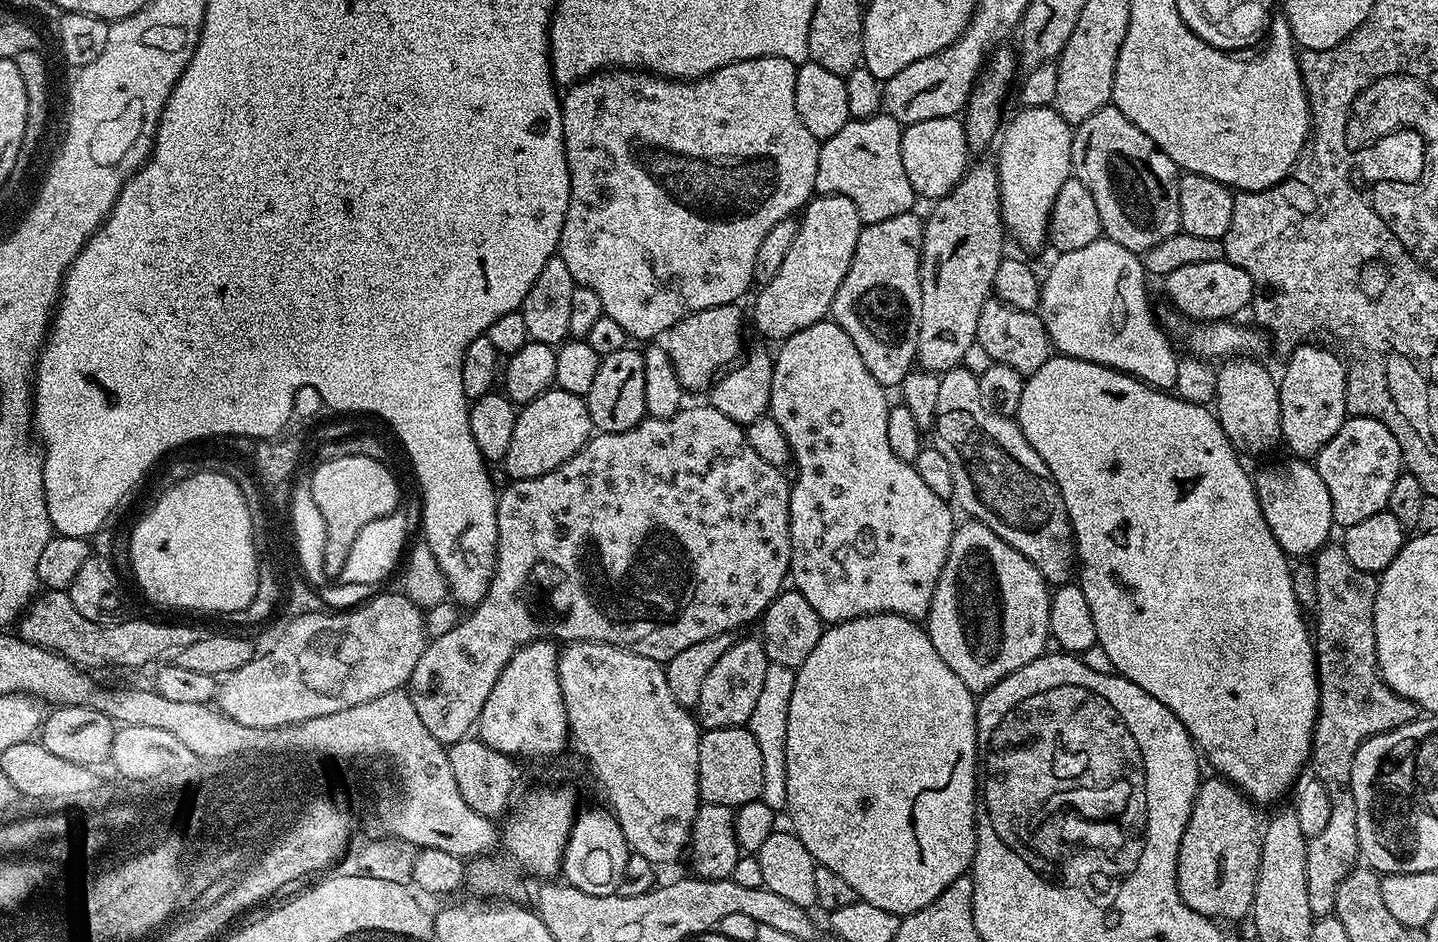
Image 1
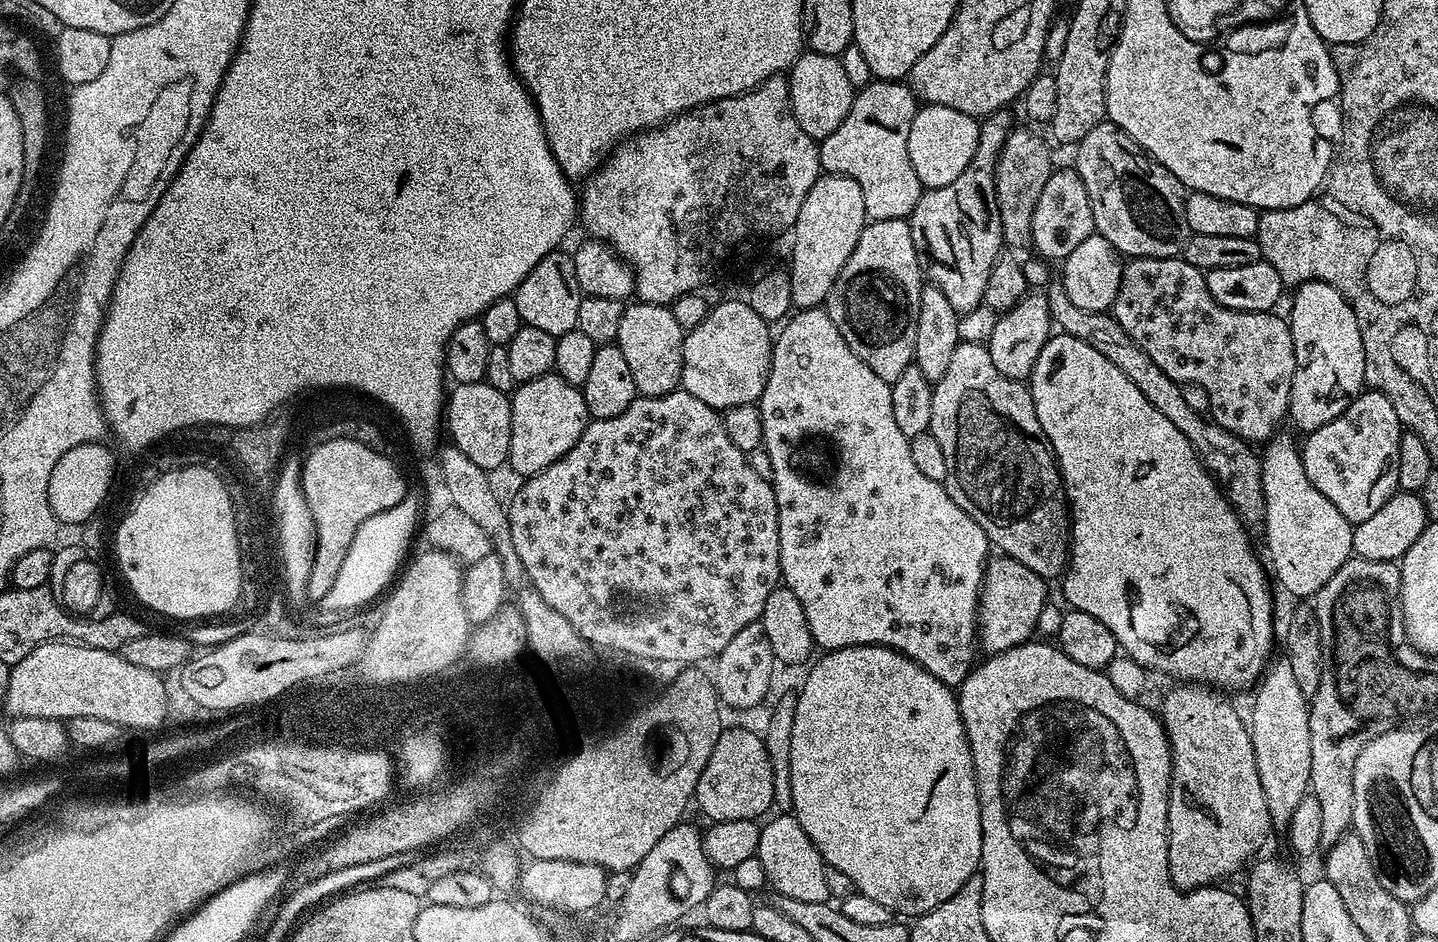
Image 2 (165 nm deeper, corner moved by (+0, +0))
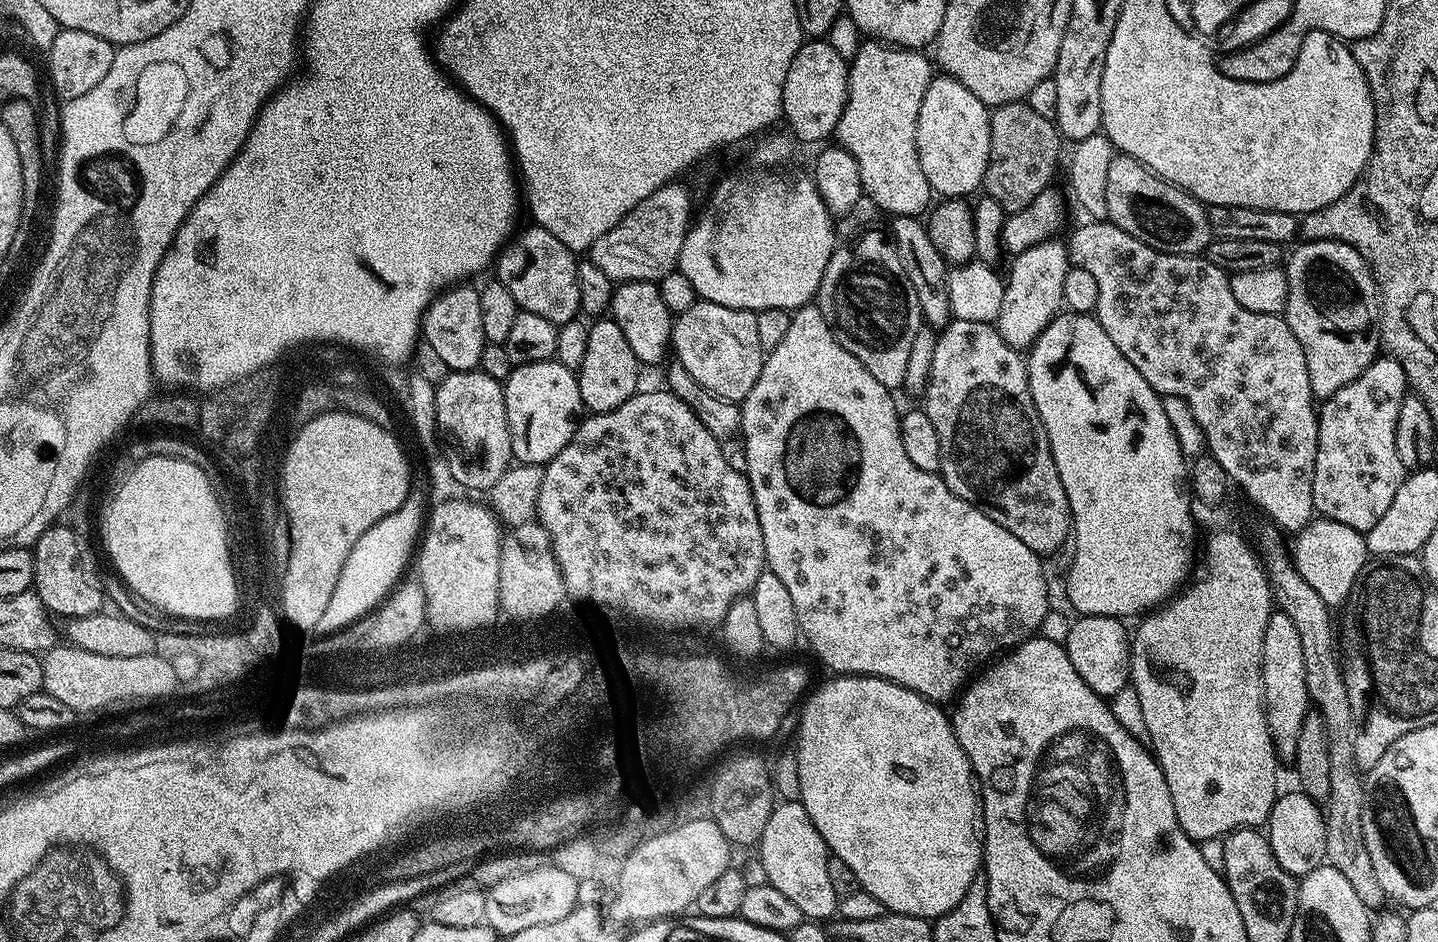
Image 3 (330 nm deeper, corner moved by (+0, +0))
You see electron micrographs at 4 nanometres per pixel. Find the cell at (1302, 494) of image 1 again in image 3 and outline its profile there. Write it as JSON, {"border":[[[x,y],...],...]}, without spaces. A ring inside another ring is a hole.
{"border":[[[1321,517],[1313,519],[1303,531],[1297,533],[1295,540],[1292,561],[1300,576],[1329,608],[1341,607],[1352,592],[1358,574],[1369,561],[1367,537],[1353,527]]]}

